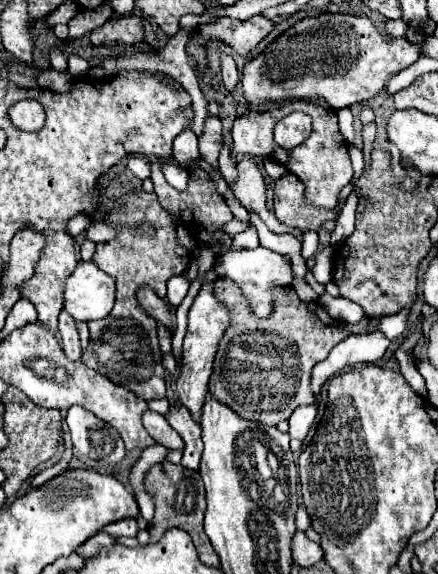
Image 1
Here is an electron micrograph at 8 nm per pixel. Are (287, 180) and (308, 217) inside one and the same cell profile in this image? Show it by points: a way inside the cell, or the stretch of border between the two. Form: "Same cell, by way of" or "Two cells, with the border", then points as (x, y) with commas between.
Same cell, by way of (292, 200)

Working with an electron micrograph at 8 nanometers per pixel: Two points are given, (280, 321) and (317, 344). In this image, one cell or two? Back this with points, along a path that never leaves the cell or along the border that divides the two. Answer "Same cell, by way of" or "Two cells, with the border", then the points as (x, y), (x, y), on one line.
Same cell, by way of (313, 348)

